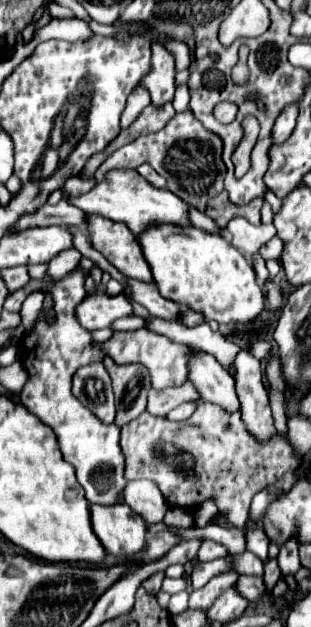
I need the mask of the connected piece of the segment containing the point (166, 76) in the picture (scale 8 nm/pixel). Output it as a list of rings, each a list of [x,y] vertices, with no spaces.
[[[153,42],[151,48],[153,48],[153,58],[151,58],[153,70],[149,72],[149,76],[145,76],[143,86],[151,94],[151,104],[163,106],[165,102],[173,100],[175,92],[175,74],[177,74],[175,56],[167,50],[165,44]]]

